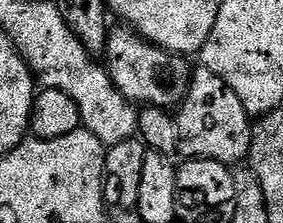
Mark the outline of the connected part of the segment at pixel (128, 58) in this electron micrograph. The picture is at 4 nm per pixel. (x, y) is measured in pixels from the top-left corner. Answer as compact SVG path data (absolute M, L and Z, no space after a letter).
M130 27L119 28L123 29L112 28L108 32L105 68L121 95L139 107L152 105L171 111L182 105L193 72L192 66L187 66L188 58L152 45Z

